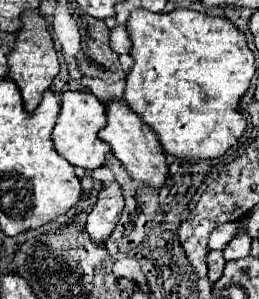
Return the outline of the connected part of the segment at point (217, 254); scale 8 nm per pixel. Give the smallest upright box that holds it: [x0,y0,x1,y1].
[207,251,225,283]

